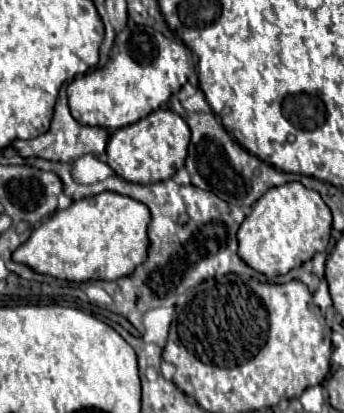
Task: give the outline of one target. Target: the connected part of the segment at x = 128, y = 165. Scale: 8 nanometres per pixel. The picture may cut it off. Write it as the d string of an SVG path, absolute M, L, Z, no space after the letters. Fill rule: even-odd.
M154 110L146 118L116 130L106 146L106 164L124 180L150 184L168 180L176 170L184 168L186 150L190 144L188 124L172 110Z

